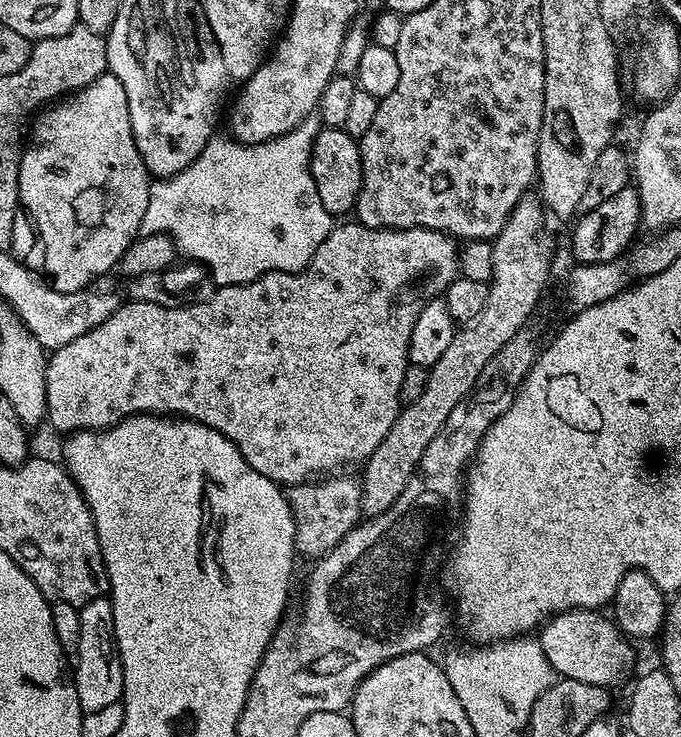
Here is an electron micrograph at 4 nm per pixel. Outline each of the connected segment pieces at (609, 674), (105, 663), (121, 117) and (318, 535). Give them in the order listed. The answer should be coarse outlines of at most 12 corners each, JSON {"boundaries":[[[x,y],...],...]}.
{"boundaries":[[[603,611],[545,620],[538,639],[557,677],[611,689],[635,647]],[[114,606],[80,609],[74,683],[86,714],[121,703]],[[114,75],[31,121],[11,251],[54,290],[119,265],[150,177]],[[332,474],[287,489],[301,557],[361,523],[361,481]]]}

